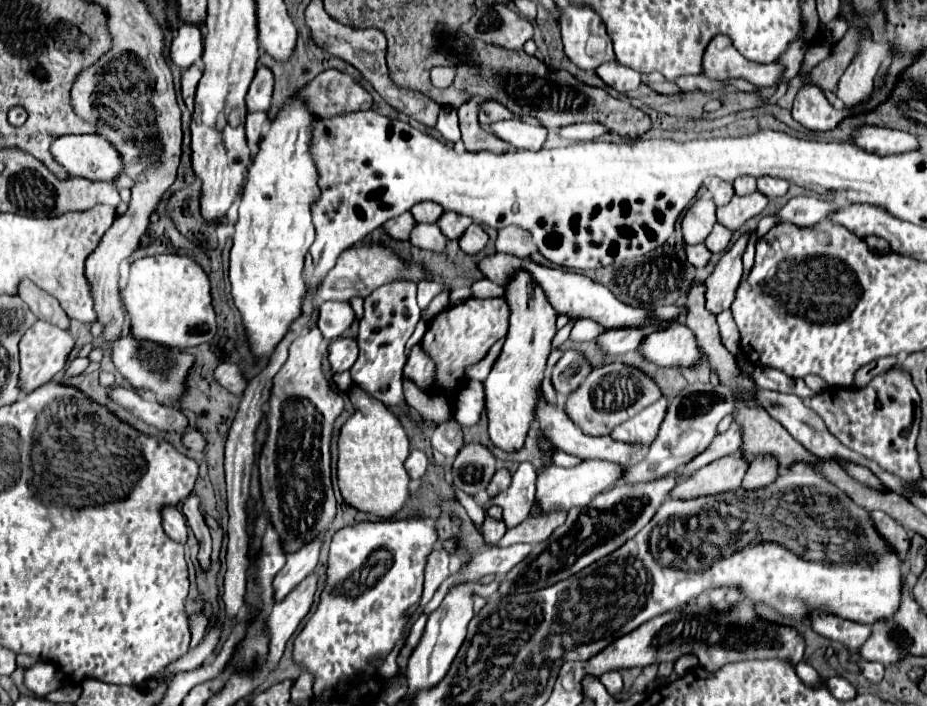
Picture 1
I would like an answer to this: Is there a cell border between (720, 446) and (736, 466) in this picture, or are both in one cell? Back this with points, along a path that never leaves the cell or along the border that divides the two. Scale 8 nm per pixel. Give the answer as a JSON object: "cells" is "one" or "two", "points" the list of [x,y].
{"cells":"two","points":[[679,480],[686,479],[705,465],[721,457],[732,454],[737,455]]}

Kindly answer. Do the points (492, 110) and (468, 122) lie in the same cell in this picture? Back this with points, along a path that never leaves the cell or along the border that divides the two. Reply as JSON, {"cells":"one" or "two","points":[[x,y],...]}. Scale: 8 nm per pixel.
{"cells":"two","points":[[484,126],[480,124],[478,118],[478,110],[480,109],[480,104],[482,104],[482,102],[485,102],[486,100]]}

